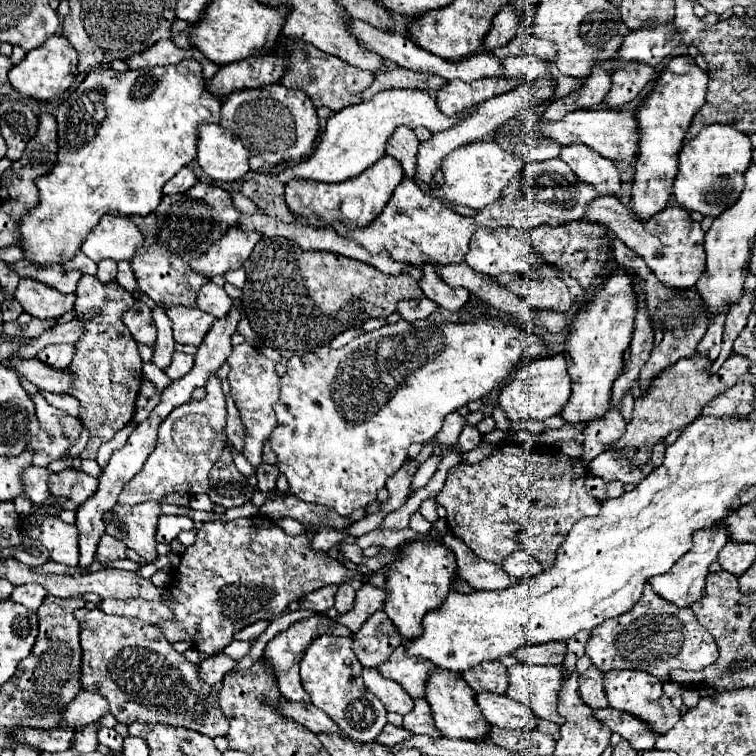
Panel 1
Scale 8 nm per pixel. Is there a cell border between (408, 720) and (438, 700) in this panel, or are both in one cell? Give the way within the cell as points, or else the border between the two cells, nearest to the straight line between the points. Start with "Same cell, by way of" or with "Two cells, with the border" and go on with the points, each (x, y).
Two cells, with the border (425, 697), (425, 700), (427, 700), (429, 706), (431, 707), (431, 712), (433, 713), (435, 726), (437, 726), (437, 728), (440, 730), (441, 737)

